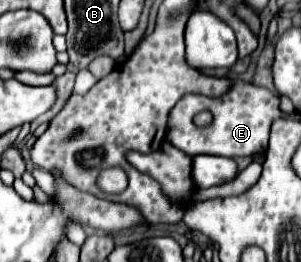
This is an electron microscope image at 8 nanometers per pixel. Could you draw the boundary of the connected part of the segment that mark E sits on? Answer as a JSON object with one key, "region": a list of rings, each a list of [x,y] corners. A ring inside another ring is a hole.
{"region":[[[234,79],[234,85],[230,87],[230,91],[222,95],[220,99],[208,99],[204,95],[188,94],[182,97],[180,103],[176,103],[176,107],[170,113],[166,135],[174,147],[178,147],[190,157],[206,153],[206,155],[220,155],[220,157],[234,159],[234,157],[248,157],[254,153],[264,153],[268,147],[268,133],[270,133],[272,121],[276,117],[284,117],[278,105],[280,105],[280,99],[272,91]],[[205,110],[214,115],[212,123],[204,127],[194,125],[192,117],[198,111]]]}

